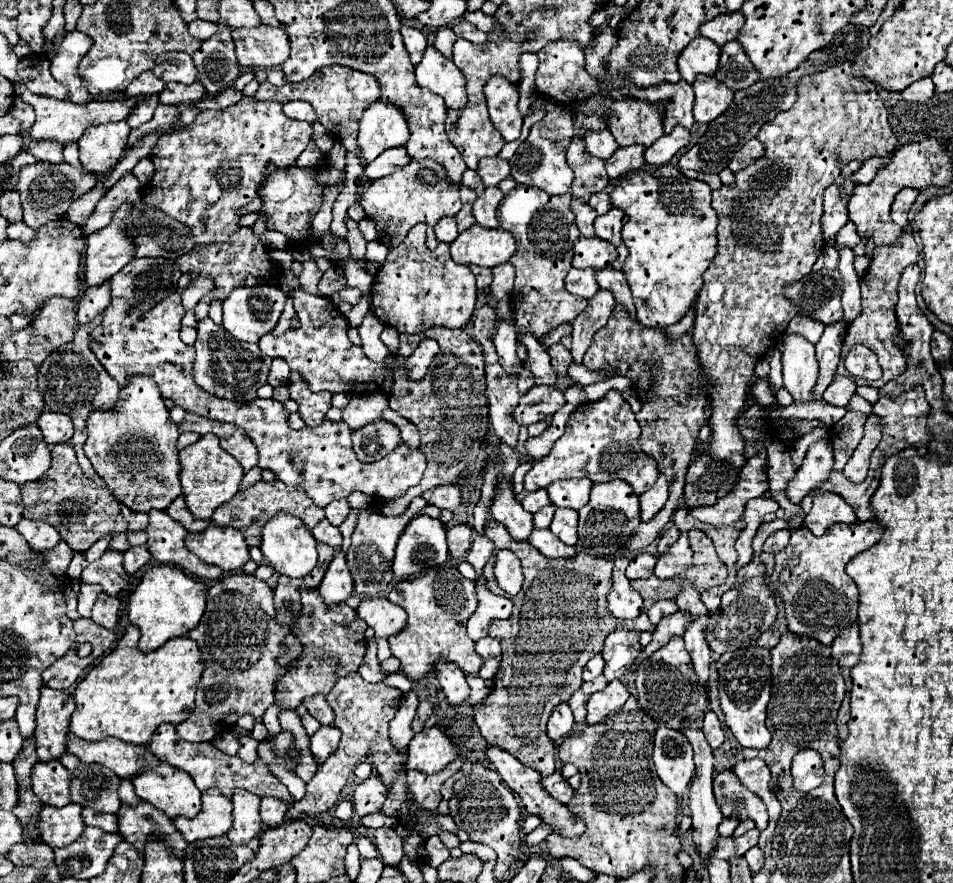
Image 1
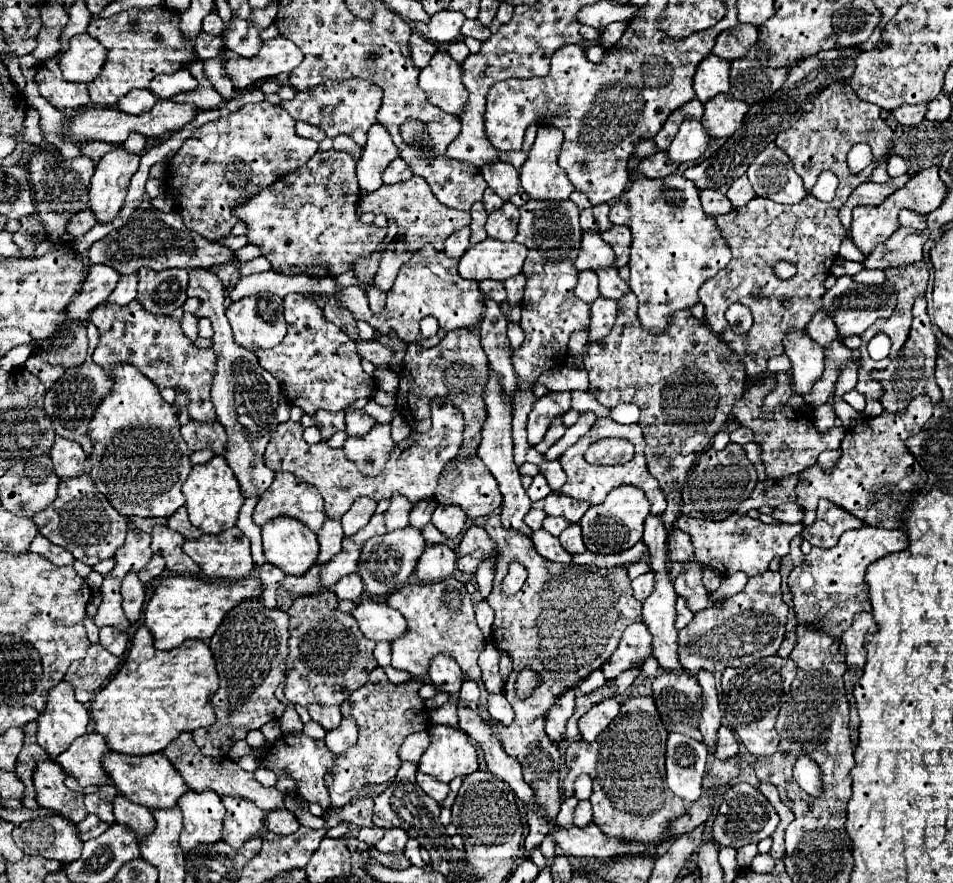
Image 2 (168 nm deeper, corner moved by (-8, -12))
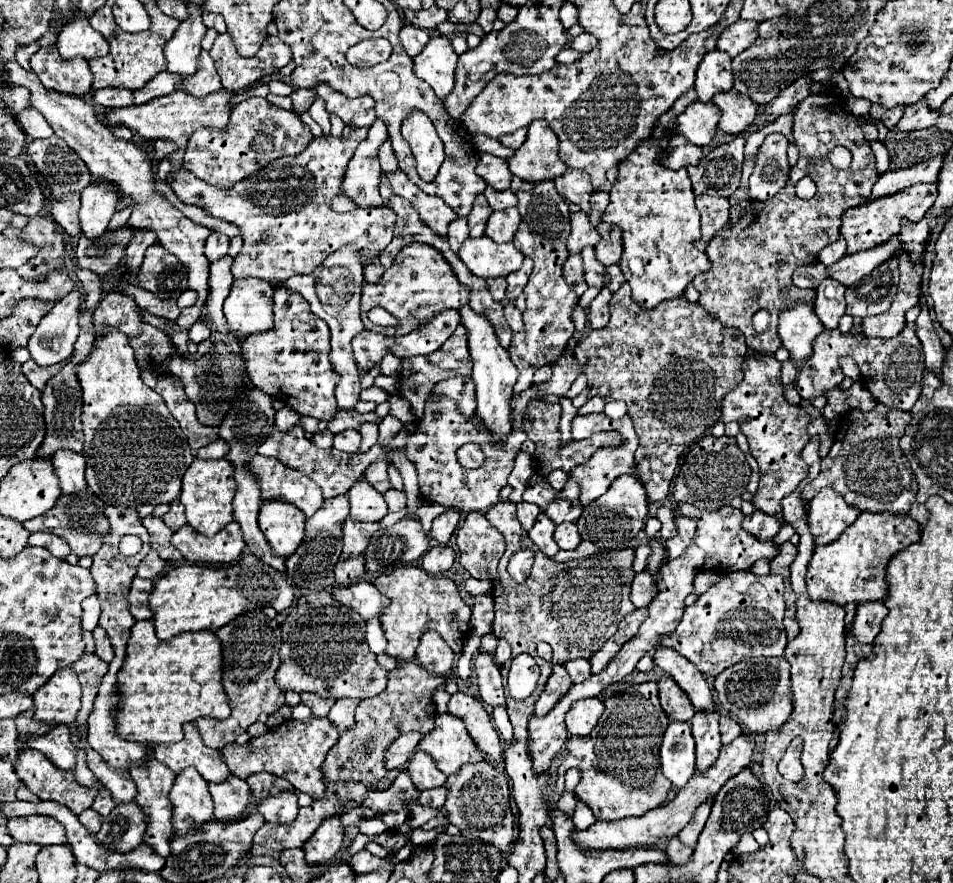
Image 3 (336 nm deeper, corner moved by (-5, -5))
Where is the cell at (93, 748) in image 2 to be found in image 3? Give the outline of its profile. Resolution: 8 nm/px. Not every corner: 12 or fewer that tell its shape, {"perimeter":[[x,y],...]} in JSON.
{"perimeter":[[55,727],[27,745],[63,771],[75,767],[69,727]]}

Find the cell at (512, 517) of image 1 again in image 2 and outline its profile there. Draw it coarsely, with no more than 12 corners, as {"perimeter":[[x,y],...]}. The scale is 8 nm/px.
{"perimeter":[[490,372],[478,456],[498,480],[504,528],[532,536],[512,456],[512,412]]}

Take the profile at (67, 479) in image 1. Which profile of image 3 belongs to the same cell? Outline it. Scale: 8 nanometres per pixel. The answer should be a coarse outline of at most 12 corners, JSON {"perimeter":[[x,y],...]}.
{"perimeter":[[91,491],[61,495],[23,527],[51,531],[73,555],[99,551],[109,523]]}

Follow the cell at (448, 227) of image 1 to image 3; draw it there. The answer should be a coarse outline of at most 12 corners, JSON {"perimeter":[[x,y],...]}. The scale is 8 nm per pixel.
{"perimeter":[[455,219],[447,233],[451,251],[469,237],[467,221]]}

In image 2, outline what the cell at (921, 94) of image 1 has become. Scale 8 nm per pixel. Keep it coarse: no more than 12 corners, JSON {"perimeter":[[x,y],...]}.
{"perimeter":[[928,104],[892,110],[900,124],[920,124]]}

